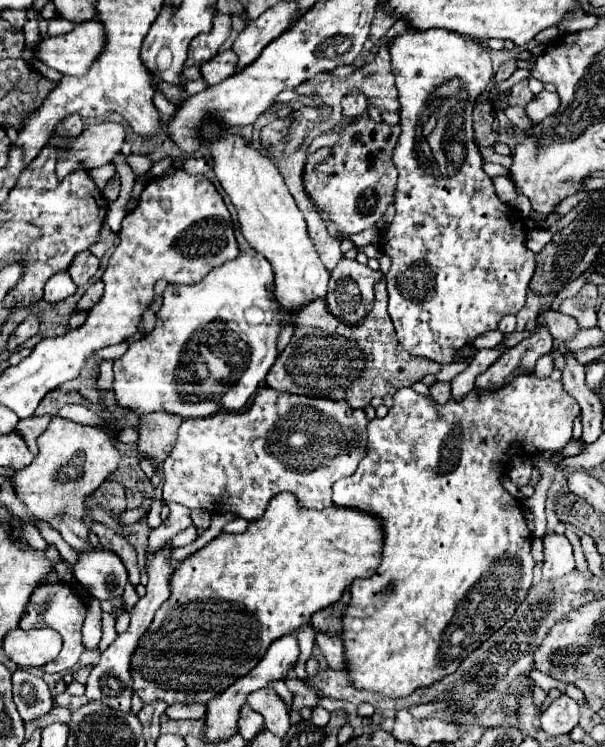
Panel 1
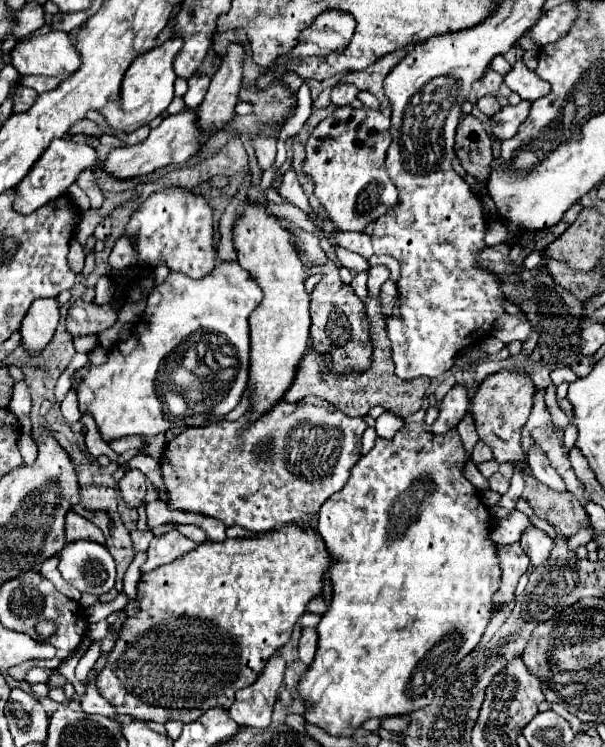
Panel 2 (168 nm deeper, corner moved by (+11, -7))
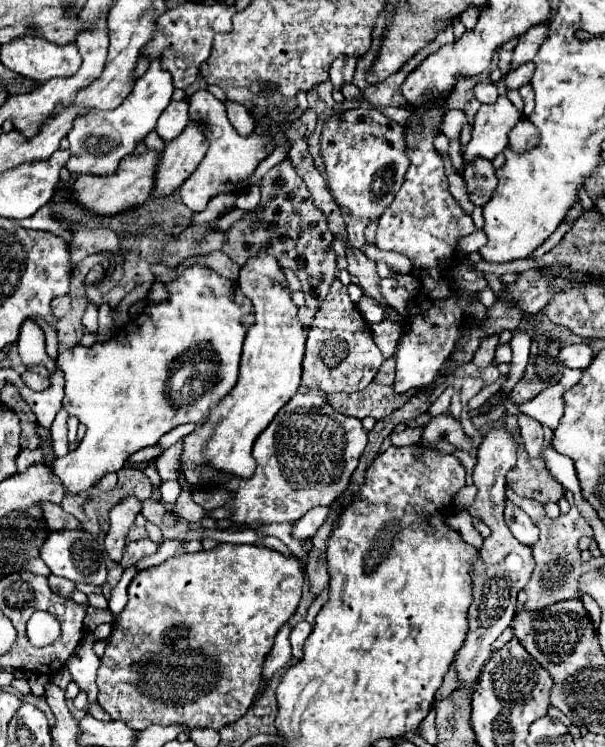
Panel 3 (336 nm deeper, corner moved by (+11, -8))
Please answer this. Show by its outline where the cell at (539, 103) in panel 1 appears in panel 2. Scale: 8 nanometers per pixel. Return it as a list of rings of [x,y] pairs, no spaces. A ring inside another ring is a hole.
[[[520,102],[518,106],[504,106],[492,116],[492,136],[496,140],[512,138],[518,132],[518,126],[528,116],[530,102]]]

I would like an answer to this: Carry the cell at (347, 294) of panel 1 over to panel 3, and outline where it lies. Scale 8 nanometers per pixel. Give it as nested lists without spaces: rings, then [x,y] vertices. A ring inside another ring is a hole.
[[[336,279],[320,305],[320,311],[316,313],[312,327],[308,327],[302,385],[326,393],[362,391],[374,379],[382,361],[384,357],[372,339],[368,323],[350,301],[346,287],[340,283],[340,279]]]

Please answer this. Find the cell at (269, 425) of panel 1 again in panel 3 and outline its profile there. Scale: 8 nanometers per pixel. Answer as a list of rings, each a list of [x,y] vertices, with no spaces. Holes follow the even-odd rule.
[[[286,405],[254,443],[252,455],[256,471],[250,479],[218,473],[216,469],[202,465],[198,467],[200,483],[212,485],[216,477],[224,477],[220,487],[230,493],[230,501],[226,505],[232,509],[230,521],[234,523],[292,523],[308,509],[330,505],[340,497],[358,467],[358,459],[366,443],[368,433],[360,419],[352,419],[342,413],[322,413],[320,409],[300,413],[294,409],[290,411],[290,405]]]

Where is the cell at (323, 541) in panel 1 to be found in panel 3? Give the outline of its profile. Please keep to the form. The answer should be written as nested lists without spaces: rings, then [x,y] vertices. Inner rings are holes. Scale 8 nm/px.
[[[220,543],[212,551],[198,551],[198,553],[184,553],[184,555],[174,555],[166,559],[162,565],[148,567],[138,571],[138,575],[132,579],[128,587],[128,603],[124,611],[118,617],[118,623],[114,625],[112,635],[108,637],[108,647],[104,655],[100,657],[100,667],[98,667],[98,703],[102,709],[112,717],[126,721],[132,729],[146,729],[148,725],[188,725],[188,727],[212,727],[212,729],[222,729],[234,721],[238,721],[248,707],[254,703],[258,691],[260,691],[260,671],[266,655],[272,649],[274,637],[280,631],[284,623],[296,613],[298,603],[300,603],[300,591],[304,585],[304,561],[290,555],[282,555],[280,551],[268,549],[268,547],[258,547],[258,545],[232,545],[232,543]]]

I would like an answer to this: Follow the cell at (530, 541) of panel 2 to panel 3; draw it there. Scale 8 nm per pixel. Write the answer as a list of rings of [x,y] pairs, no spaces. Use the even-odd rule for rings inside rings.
[[[506,499],[506,511],[504,511],[504,517],[506,517],[506,525],[510,527],[510,531],[514,533],[514,537],[532,547],[536,543],[536,539],[540,537],[540,529],[538,525],[520,509],[516,507],[510,499]]]

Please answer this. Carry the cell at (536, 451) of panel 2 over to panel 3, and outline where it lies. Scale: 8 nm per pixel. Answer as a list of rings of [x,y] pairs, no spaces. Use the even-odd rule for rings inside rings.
[[[518,415],[518,423],[520,423],[520,433],[522,433],[522,441],[524,441],[528,455],[532,459],[540,459],[542,457],[542,445],[544,445],[542,425],[528,415]]]

